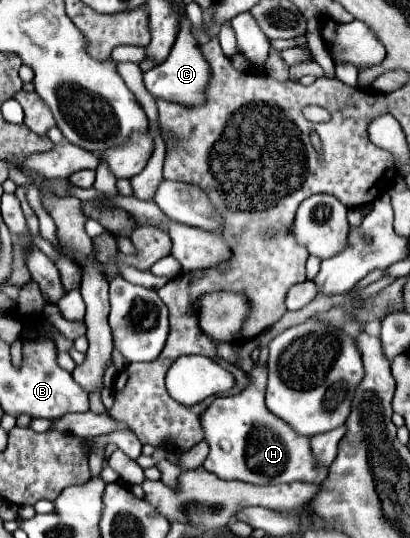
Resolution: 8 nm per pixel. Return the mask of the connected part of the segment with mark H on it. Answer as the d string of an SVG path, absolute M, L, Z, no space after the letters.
M255 365L249 377L251 383L245 391L225 399L213 399L213 403L201 415L205 441L209 445L209 455L203 467L221 479L237 479L253 485L293 481L321 485L321 481L327 477L327 469L319 467L313 459L309 439L297 435L287 423L269 413L265 407L267 369Z

